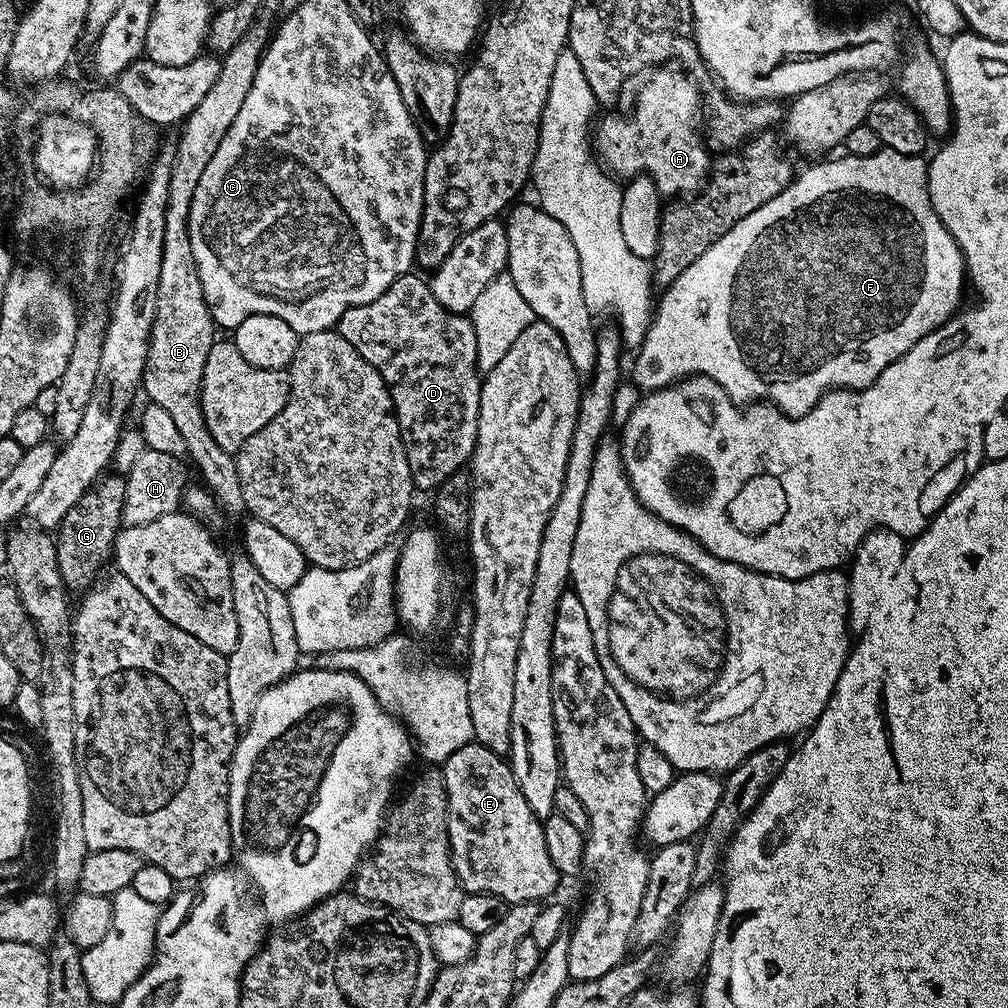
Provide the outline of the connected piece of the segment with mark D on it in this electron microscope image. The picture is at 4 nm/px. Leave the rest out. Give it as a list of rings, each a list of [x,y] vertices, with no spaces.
[[[417,274],[399,276],[374,302],[347,308],[340,316],[338,331],[374,370],[382,374],[396,411],[400,437],[406,450],[412,483],[417,489],[435,490],[446,478],[461,471],[471,461],[478,438],[480,417],[480,385],[482,373],[476,365],[478,342],[474,326],[467,315],[446,310],[434,298],[432,285]]]

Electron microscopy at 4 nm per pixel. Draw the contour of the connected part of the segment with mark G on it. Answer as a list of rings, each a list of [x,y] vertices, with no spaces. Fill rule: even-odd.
[[[105,474],[74,502],[74,510],[62,518],[55,533],[56,561],[65,585],[69,589],[85,589],[101,575],[100,567],[109,563],[116,533],[122,527],[122,506],[126,496],[126,479],[120,474]]]

